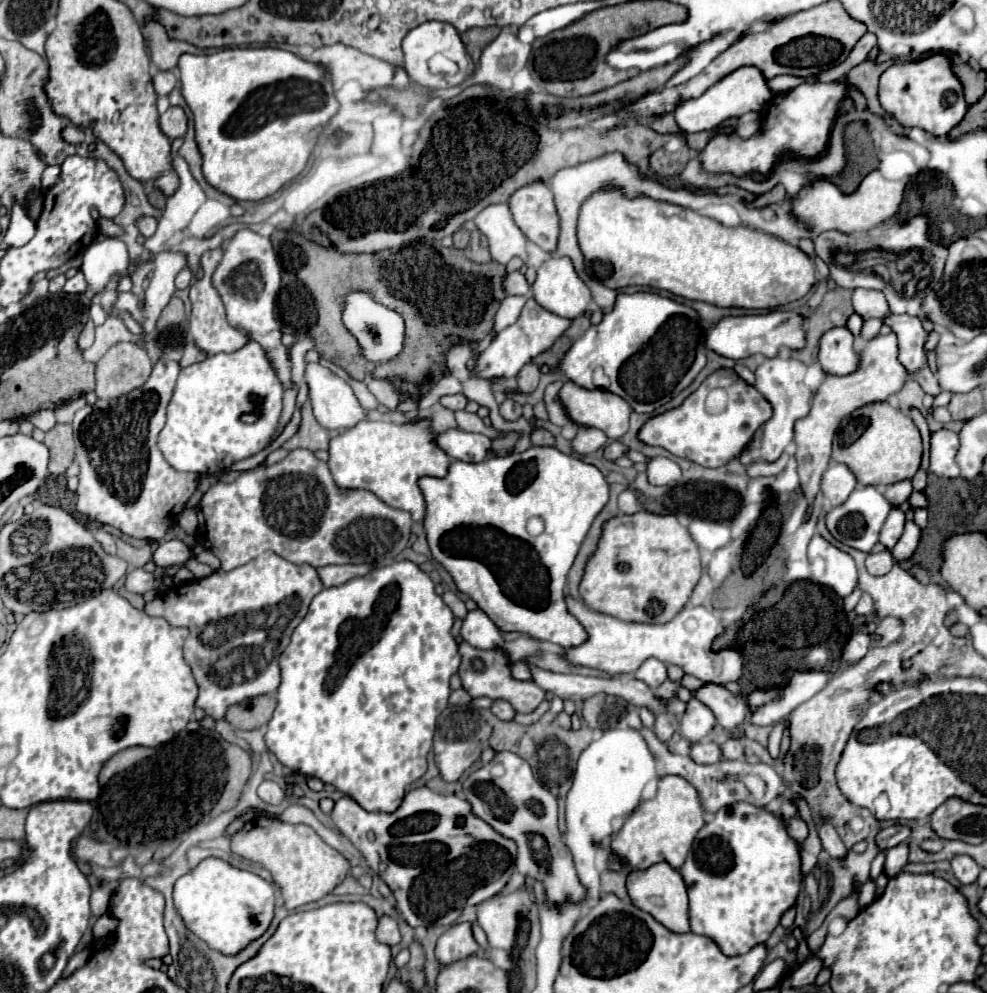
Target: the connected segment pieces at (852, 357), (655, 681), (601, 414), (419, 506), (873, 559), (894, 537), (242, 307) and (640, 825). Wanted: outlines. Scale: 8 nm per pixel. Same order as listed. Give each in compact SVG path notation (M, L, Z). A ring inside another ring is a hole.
M834 327L820 339L818 361L826 375L850 375L858 371L860 353L854 347L854 335L846 327Z
M648 659L648 661L644 661L640 665L640 669L634 673L634 677L656 689L668 679L668 673L666 673L666 665L664 663L660 663L658 659Z
M566 381L558 393L558 399L568 417L582 427L600 429L610 439L618 439L628 431L630 405L620 399L620 395L612 395L606 389L588 391Z
M430 417L404 425L392 421L360 421L356 427L334 437L328 451L328 467L338 487L366 489L390 507L408 511L412 521L422 521L426 515L426 503L418 487L418 479L424 475L444 477L452 463L436 443Z
M882 551L882 553L870 553L866 559L866 569L870 575L884 575L892 569L894 559L890 555L890 551Z
M894 507L880 531L880 543L886 545L888 549L892 549L904 531L904 523L906 523L906 513Z
M240 229L232 237L232 241L228 241L228 245L224 249L224 257L212 275L212 285L216 287L216 291L220 293L224 305L226 305L228 323L232 327L244 331L250 339L258 341L264 347L284 389L296 387L292 383L290 349L282 343L282 331L280 331L280 325L274 315L276 295L280 289L280 263L272 249L270 239L258 235L250 229Z
M664 775L658 781L658 791L654 799L642 801L640 807L624 821L618 835L612 839L612 851L628 861L634 869L648 869L654 863L666 861L678 869L696 837L704 825L704 811L700 807L700 795L696 789L680 775Z

